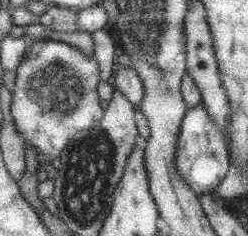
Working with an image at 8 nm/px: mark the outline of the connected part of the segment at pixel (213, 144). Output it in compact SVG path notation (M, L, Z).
M202 102L194 108L188 108L181 122L181 132L178 134L177 146L174 147L174 170L186 182L186 186L198 195L204 192L214 194L229 169L228 152L225 140L214 126L214 118L206 112Z

